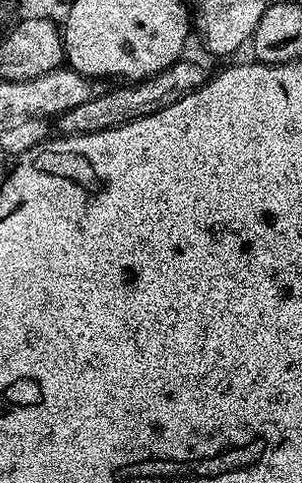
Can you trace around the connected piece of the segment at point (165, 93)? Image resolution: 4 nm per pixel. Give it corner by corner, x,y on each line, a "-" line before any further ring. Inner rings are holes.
188,58
179,59
159,74
149,76
145,80
126,83
124,86
110,87
99,98
91,98
91,102
82,102
79,106
71,106
71,110
56,117
56,131
63,136
95,134
99,130
111,130
132,120
159,114
159,110
163,110
167,106
175,106
175,102
179,102
179,98
191,94
194,88
201,87
210,75
210,69
205,69
199,61
188,60

